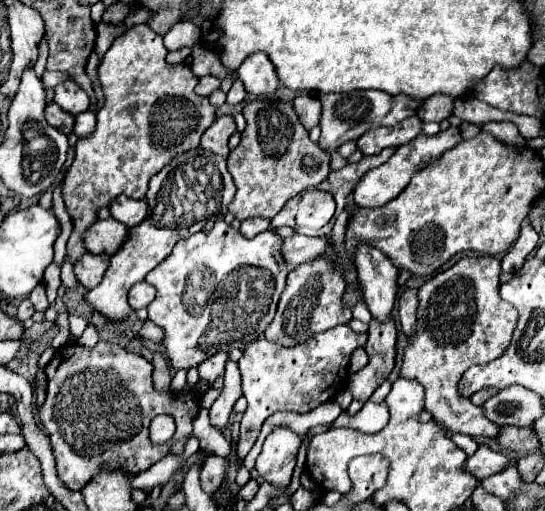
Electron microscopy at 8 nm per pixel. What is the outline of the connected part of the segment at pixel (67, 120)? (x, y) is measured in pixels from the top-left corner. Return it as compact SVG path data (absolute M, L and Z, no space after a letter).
M49 102L47 104L47 108L45 108L45 118L47 118L47 122L51 124L51 126L55 126L59 132L63 132L63 134L69 134L71 130L73 130L73 124L75 124L75 118L69 114L69 112L65 112L65 110L61 110L55 102Z

